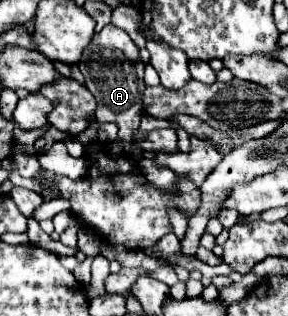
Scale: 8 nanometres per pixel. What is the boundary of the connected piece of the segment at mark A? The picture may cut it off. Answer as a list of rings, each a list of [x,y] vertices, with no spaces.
[[[105,25],[99,33],[95,33],[91,45],[87,47],[87,53],[83,53],[79,61],[79,71],[85,77],[85,85],[97,101],[97,111],[95,111],[97,121],[117,123],[121,141],[131,139],[131,133],[139,127],[143,115],[143,107],[141,107],[141,97],[145,89],[143,67],[145,63],[139,57],[137,45],[123,29],[115,25]]]

